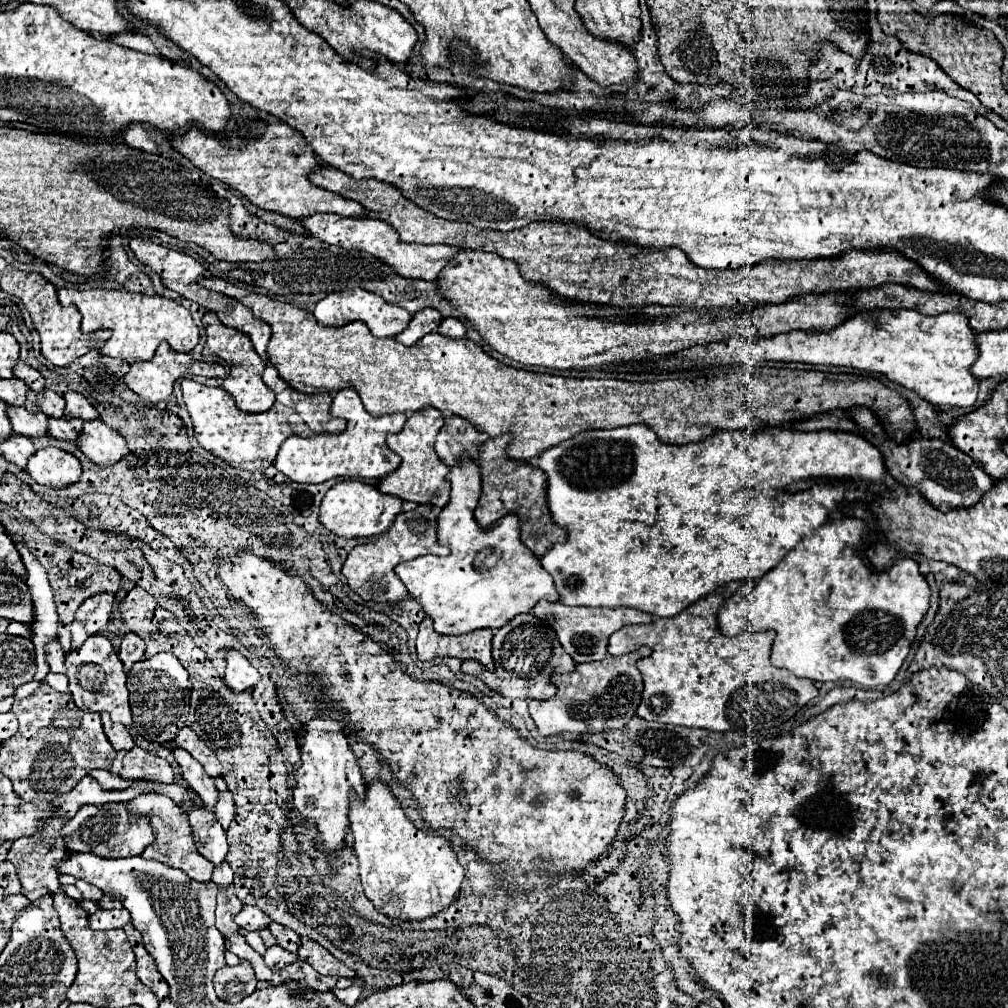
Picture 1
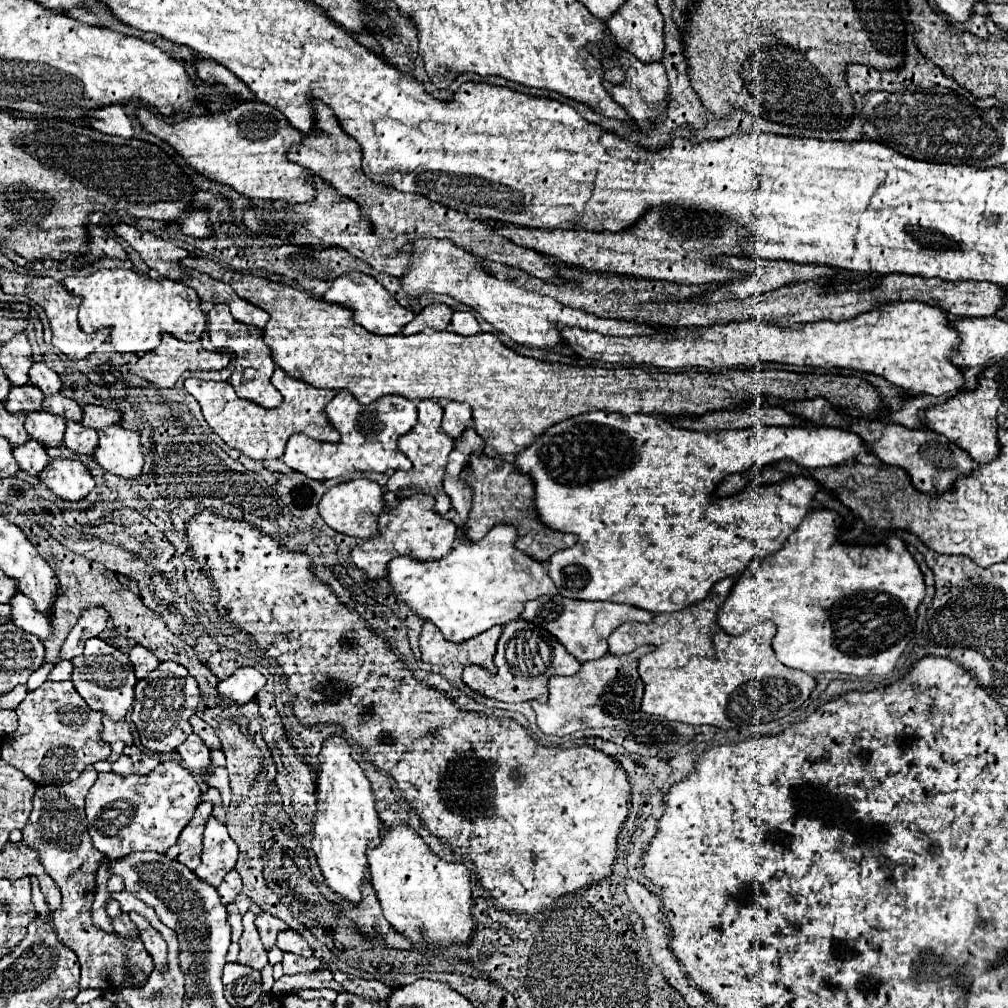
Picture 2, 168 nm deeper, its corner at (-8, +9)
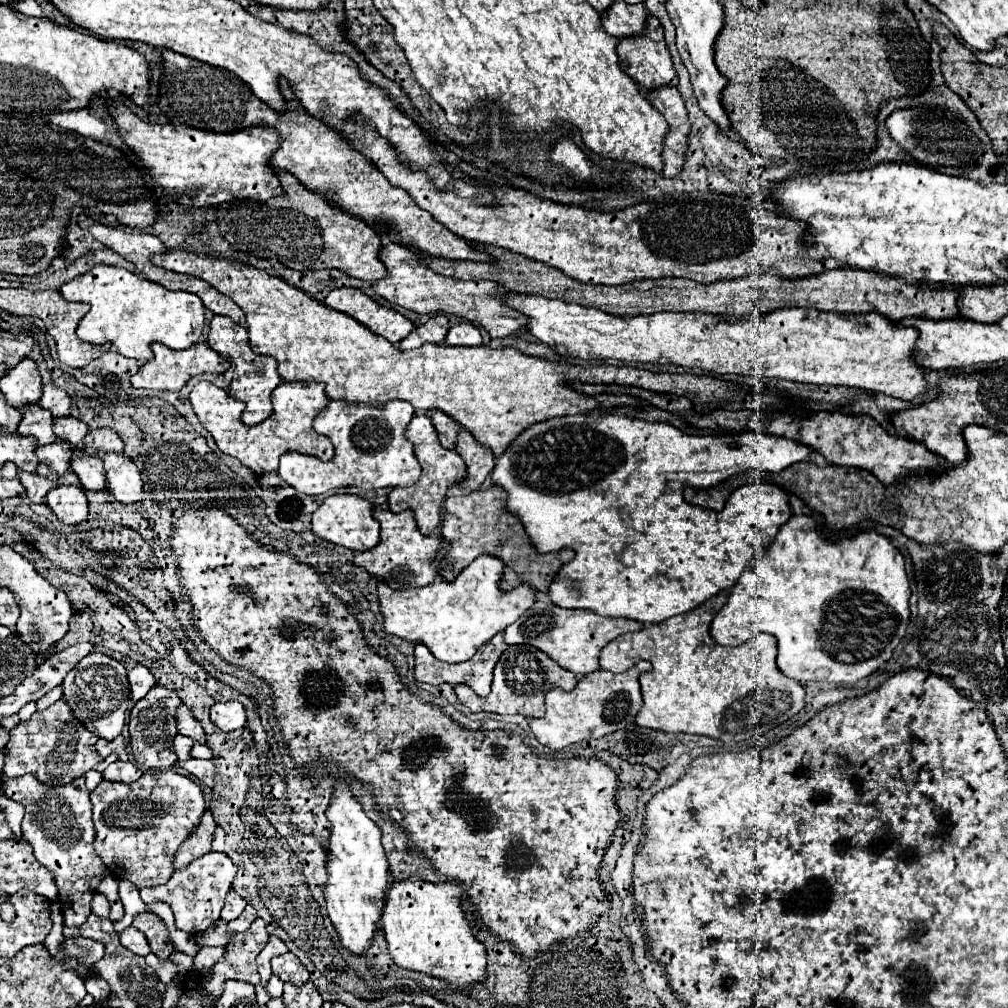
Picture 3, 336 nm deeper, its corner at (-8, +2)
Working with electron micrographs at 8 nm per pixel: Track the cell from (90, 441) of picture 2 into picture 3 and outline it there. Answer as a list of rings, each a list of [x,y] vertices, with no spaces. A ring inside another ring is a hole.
[[[74,451],[72,471],[78,475],[86,491],[104,491],[106,489],[106,471],[102,459],[86,455],[84,451]]]

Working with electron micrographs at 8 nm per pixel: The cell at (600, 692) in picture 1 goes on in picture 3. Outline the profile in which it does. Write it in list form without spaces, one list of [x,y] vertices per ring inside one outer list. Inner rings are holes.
[[[640,661],[630,671],[624,671],[624,673],[610,673],[610,671],[600,669],[600,671],[584,675],[570,693],[566,693],[562,689],[548,691],[544,717],[526,719],[536,741],[540,745],[546,745],[546,747],[558,751],[562,747],[568,747],[568,745],[584,741],[584,739],[600,739],[604,735],[610,735],[610,733],[620,731],[622,727],[634,723],[634,717],[642,707],[638,677],[644,671],[650,671],[648,661]]]

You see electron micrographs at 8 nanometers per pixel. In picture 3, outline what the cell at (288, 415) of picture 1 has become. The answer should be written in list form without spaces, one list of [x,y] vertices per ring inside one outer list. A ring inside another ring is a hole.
[[[200,381],[194,391],[190,393],[190,403],[194,407],[194,413],[198,415],[198,421],[206,431],[212,433],[218,449],[226,455],[236,457],[244,467],[252,469],[254,473],[266,473],[266,471],[276,471],[278,469],[278,459],[280,455],[288,451],[296,453],[306,453],[314,455],[322,461],[330,461],[334,457],[334,445],[330,443],[328,437],[318,435],[312,429],[312,419],[328,405],[328,397],[324,393],[322,383],[282,383],[274,389],[272,403],[274,403],[274,413],[262,421],[260,425],[248,427],[240,421],[242,413],[242,403],[232,399],[224,389]]]

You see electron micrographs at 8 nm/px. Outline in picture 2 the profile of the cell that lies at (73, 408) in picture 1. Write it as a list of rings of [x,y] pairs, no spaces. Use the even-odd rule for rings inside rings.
[[[86,404],[82,408],[82,412],[84,412],[82,424],[86,424],[88,428],[94,428],[94,430],[100,430],[100,428],[110,426],[110,424],[120,420],[120,412],[118,410],[102,408],[102,406],[94,406],[94,404]]]

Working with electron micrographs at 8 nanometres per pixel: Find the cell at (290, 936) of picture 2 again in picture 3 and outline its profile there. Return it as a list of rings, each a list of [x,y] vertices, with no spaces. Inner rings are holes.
[[[292,953],[274,957],[272,959],[272,973],[278,975],[282,983],[296,983],[296,985],[306,983],[310,977],[310,973],[300,965],[300,961]]]

